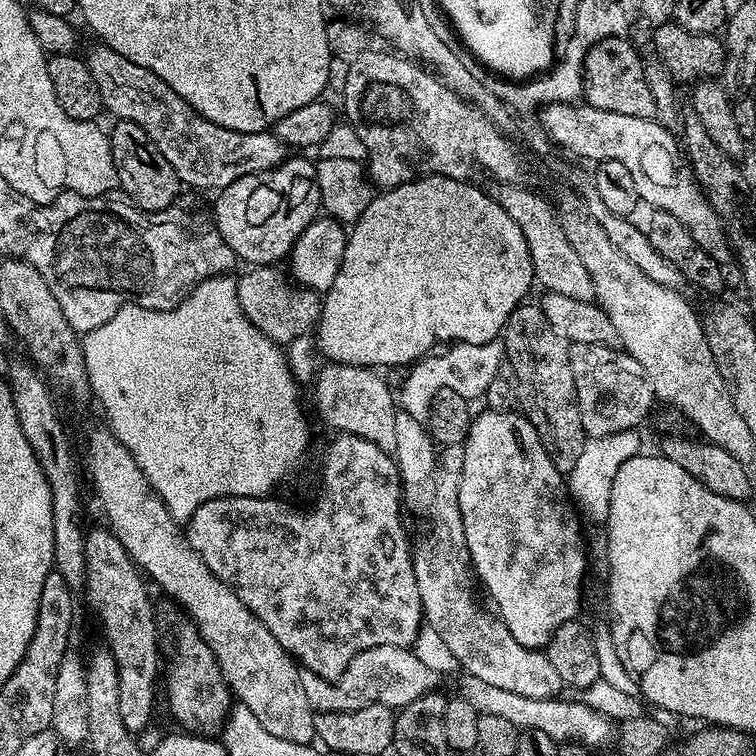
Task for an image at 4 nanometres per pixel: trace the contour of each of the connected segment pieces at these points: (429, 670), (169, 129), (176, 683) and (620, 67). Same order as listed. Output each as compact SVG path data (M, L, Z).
M376 646L358 653L347 664L339 679L321 677L303 669L300 681L307 704L317 713L346 713L374 704L399 710L416 701L422 694L433 692L440 686L440 676L431 666L431 663L420 659L411 649Z
M92 42L86 63L90 74L94 74L94 82L98 82L104 108L112 111L116 120L142 126L150 142L162 150L162 158L170 162L181 185L219 190L246 174L276 168L286 159L286 146L276 137L275 131L239 132L210 122L205 116L199 116L178 94L174 94L162 78L122 58L122 54L110 46Z
M177 614L168 628L168 645L163 645L166 667L162 672L162 692L168 695L168 708L183 731L212 738L223 729L234 697L220 674L220 667L196 625L183 614Z
M612 36L593 45L584 60L583 99L598 110L610 110L614 114L630 114L630 118L655 117L654 97L647 85L644 73L645 61L640 60L634 45L628 38Z

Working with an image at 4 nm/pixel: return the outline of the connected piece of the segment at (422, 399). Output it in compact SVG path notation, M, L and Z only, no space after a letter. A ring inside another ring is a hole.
M499 339L485 344L453 343L435 354L429 354L415 361L407 369L408 377L405 378L400 392L398 388L399 407L424 422L428 418L430 398L434 398L438 390L454 390L454 394L462 394L462 398L470 402L475 401L475 396L482 395L495 382L496 375L500 372L500 364L502 368L505 360L504 345Z

